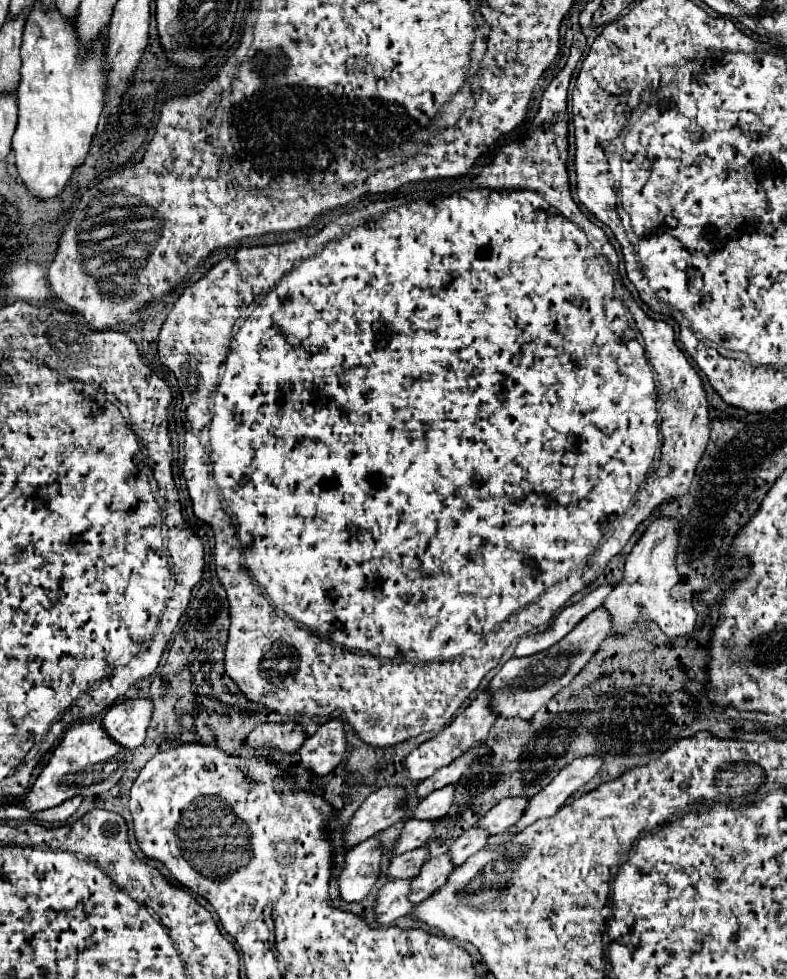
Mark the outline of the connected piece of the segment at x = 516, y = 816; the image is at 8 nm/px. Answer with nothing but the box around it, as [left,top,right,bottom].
[478,797,526,835]

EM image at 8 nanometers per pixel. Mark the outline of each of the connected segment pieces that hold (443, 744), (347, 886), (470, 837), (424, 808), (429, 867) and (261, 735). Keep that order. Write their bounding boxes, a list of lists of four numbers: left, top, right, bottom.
[[404,689,498,781],[340,837,384,901],[450,827,490,865],[412,785,454,819],[410,853,456,905],[246,721,306,753]]

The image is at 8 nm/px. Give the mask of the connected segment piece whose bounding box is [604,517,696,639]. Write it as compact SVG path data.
M658 517L654 519L644 535L634 545L632 553L626 559L624 581L616 585L616 589L606 597L604 607L614 617L612 633L628 631L642 619L652 619L670 639L690 637L696 625L696 611L692 605L678 605L670 597L670 589L678 583L676 573L676 555L678 555L678 533L682 533L682 521L674 517Z

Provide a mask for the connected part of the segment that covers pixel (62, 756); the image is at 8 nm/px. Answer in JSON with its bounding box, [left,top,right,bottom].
[24,721,132,811]

